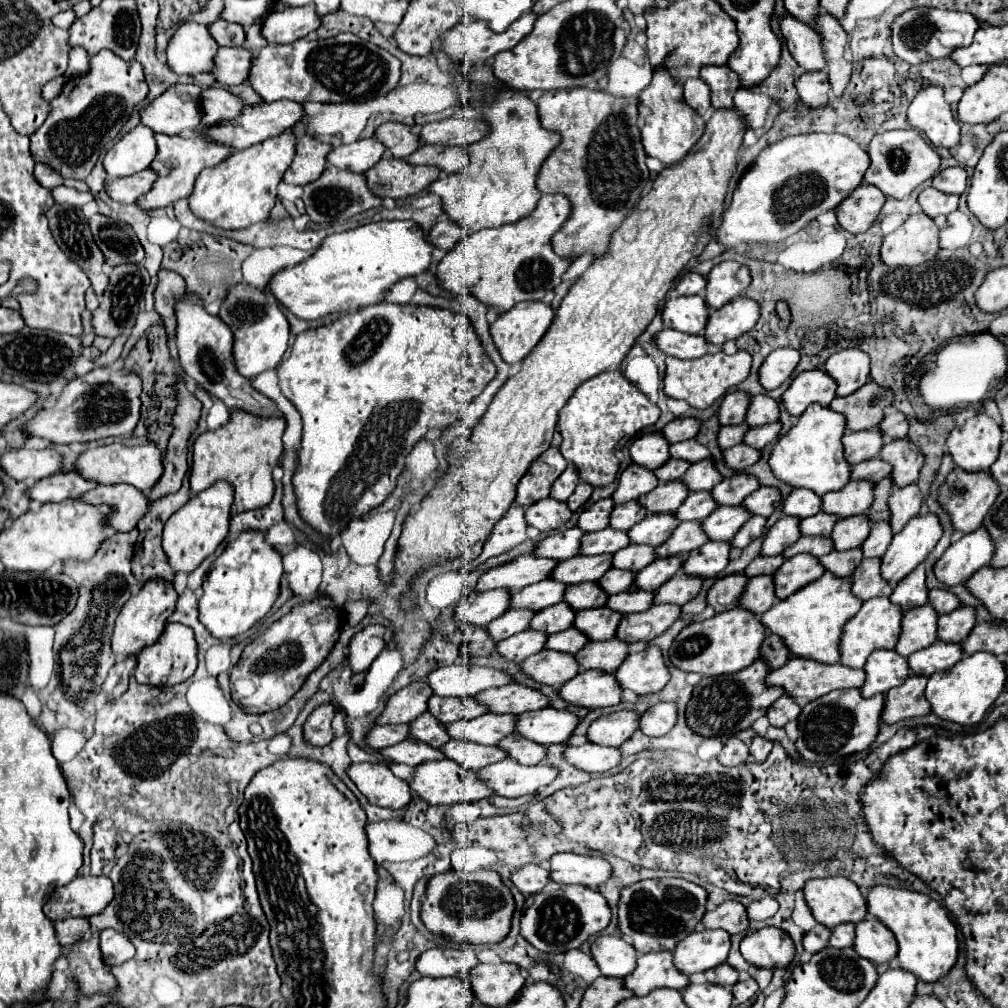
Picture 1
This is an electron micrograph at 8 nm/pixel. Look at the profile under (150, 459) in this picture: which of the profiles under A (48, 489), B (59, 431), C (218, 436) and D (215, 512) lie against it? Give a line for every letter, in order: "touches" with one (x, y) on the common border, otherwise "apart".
A: touches (85, 476)
B: touches (122, 436)
C: apart
D: apart

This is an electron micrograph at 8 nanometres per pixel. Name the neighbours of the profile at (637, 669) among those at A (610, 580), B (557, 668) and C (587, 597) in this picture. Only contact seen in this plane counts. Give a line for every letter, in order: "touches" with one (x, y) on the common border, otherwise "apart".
A: apart
B: apart
C: apart

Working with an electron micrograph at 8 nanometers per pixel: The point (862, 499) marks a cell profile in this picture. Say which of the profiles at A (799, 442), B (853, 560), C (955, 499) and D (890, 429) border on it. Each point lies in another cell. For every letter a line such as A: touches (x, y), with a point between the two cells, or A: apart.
A: touches (836, 489)
B: apart
C: apart
D: apart

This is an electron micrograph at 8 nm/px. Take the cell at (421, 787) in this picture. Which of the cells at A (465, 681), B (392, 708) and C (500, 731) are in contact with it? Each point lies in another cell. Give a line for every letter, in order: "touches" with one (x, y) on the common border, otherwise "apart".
A: apart
B: apart
C: apart

